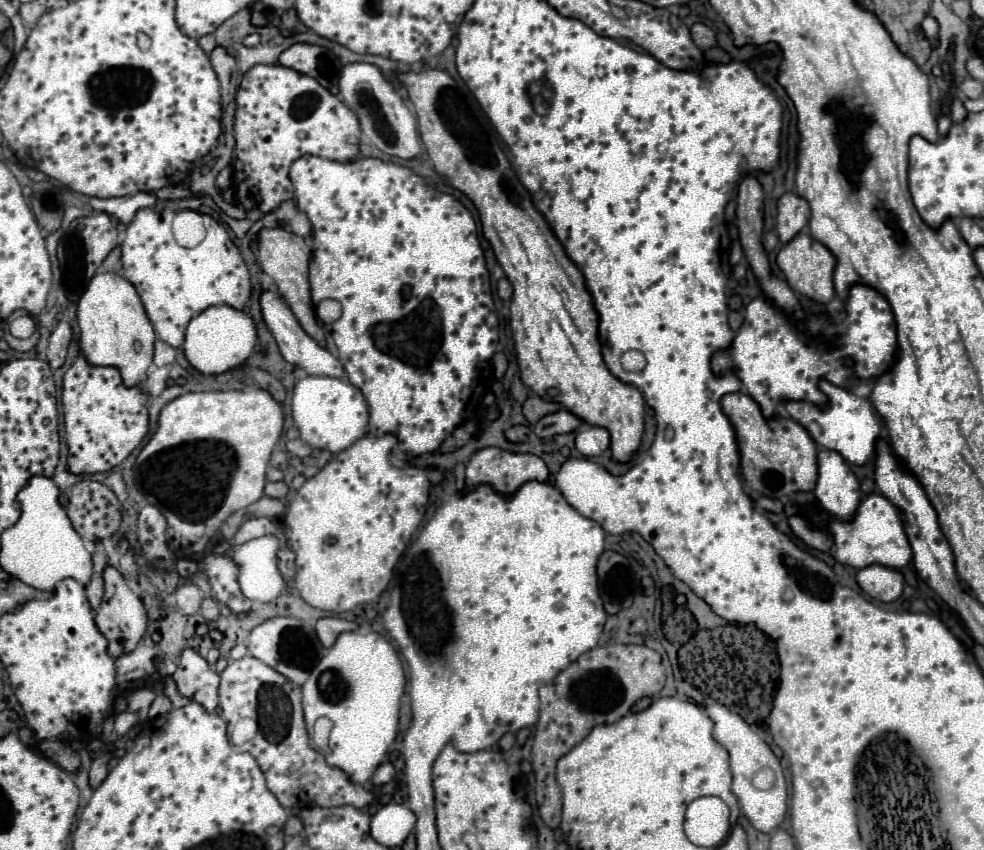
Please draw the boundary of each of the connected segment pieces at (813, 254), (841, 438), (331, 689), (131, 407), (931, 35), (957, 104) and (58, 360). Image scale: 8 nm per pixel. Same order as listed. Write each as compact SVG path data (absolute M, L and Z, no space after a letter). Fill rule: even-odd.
M798 233L788 245L784 245L782 251L778 253L776 263L784 271L788 285L796 293L800 293L800 295L804 295L804 297L808 297L808 299L812 299L816 303L822 303L822 305L832 301L832 297L834 297L832 275L834 275L836 259L822 243L812 239L808 233Z
M822 379L818 387L828 397L828 403L824 407L818 407L810 401L784 401L786 411L794 421L798 421L810 433L810 437L820 447L838 451L848 463L864 465L876 453L876 439L880 437L880 429L882 429L880 417L870 409L870 403L866 399L848 393L838 385L832 385Z
M350 631L338 635L336 643L318 661L308 681L302 685L302 707L304 707L304 719L310 735L318 717L328 717L334 723L334 729L330 733L330 753L326 755L328 765L346 771L346 775L350 775L350 779L356 783L370 781L374 769L384 761L384 757L388 755L388 747L396 739L400 697L404 693L404 685L406 679L404 679L400 657L396 649L380 633L360 635Z
M82 355L63 377L62 409L68 443L68 467L74 475L106 473L118 467L148 433L148 395L138 387L122 387L114 367L90 367Z
M926 15L924 21L918 25L918 29L924 33L924 37L932 43L932 49L938 47L938 21L932 15Z
M954 97L952 99L952 115L950 115L952 123L962 123L966 119L966 115L968 115L968 111L964 107L964 101L960 97Z
M58 323L58 327L54 329L54 333L50 337L50 347L48 347L48 365L50 365L52 371L64 365L70 339L72 339L70 325L68 323Z

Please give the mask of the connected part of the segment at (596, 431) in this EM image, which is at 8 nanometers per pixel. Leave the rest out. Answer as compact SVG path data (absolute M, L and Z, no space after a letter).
M586 427L576 435L576 449L584 457L596 457L610 447L610 435L602 427Z

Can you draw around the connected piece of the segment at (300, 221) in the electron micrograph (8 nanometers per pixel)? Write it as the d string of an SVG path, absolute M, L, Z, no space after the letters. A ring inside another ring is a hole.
M284 201L280 203L274 211L264 215L264 223L274 227L274 225L286 225L290 231L294 231L296 235L302 235L304 239L312 237L312 227L308 217L296 207L296 201Z

